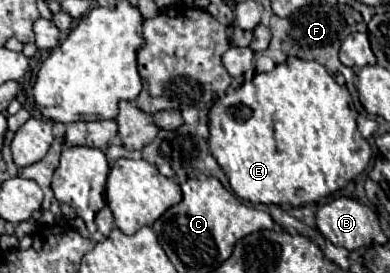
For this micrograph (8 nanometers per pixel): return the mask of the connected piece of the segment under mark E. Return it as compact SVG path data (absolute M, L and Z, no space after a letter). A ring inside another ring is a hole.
M289 56L283 62L275 62L275 68L271 72L257 73L255 78L251 81L244 82L241 87L230 91L229 94L225 94L223 98L219 98L211 112L209 112L209 130L211 130L211 136L209 136L209 150L211 154L215 156L215 160L219 162L219 166L225 170L227 178L229 178L229 184L233 188L233 192L241 198L241 200L247 200L251 204L291 204L291 206L305 206L305 204L315 204L319 202L321 198L341 190L347 186L349 180L353 180L355 176L359 176L367 164L369 164L369 158L371 158L371 146L369 142L359 134L357 130L357 124L355 124L355 118L357 118L357 110L353 106L353 98L349 94L349 90L345 86L339 86L331 74L319 64L319 62L307 62L307 60L301 60L301 58L295 58L295 56ZM245 107L250 108L250 114L245 114Z

